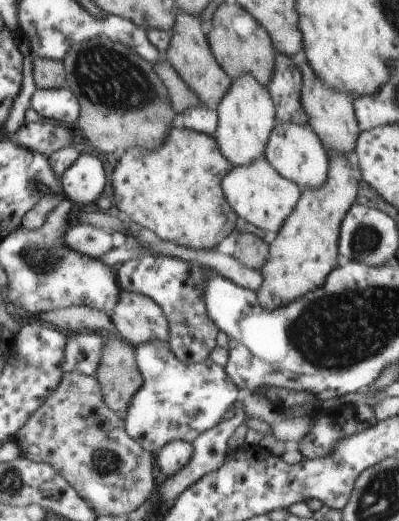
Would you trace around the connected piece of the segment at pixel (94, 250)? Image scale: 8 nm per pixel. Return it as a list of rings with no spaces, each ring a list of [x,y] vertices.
[[[76,222],[66,227],[62,241],[68,249],[92,258],[104,255],[112,247],[112,237],[108,231]]]

